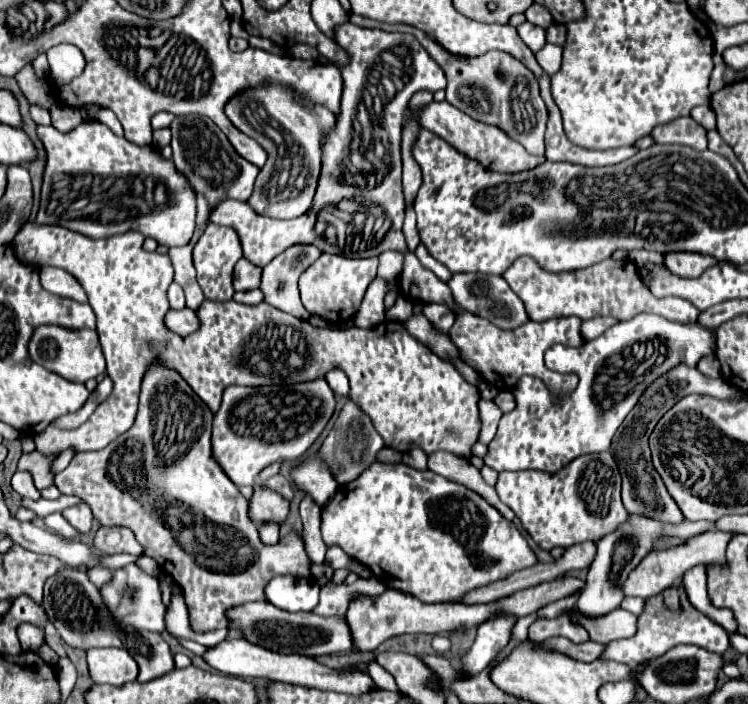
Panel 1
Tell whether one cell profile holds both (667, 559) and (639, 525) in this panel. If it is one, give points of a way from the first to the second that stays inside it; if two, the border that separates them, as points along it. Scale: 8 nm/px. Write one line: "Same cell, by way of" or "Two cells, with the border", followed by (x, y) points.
Two cells, with the border (626, 597), (626, 594), (623, 592), (623, 586), (626, 584), (629, 574), (639, 566), (641, 560), (644, 560), (650, 551)

